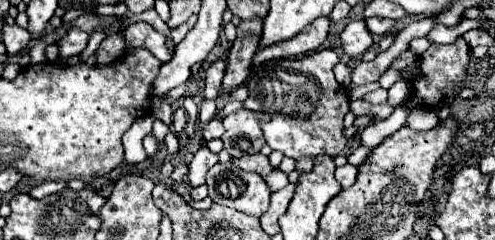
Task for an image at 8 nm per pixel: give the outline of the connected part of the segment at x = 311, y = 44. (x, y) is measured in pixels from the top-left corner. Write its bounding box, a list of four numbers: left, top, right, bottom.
[254,18,330,64]

